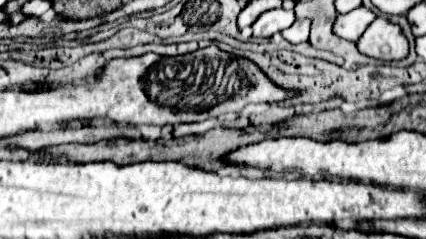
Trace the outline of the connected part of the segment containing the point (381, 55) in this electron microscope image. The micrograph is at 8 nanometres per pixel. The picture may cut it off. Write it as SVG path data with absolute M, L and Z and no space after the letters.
M382 16L368 26L364 36L360 36L358 48L362 54L384 62L402 60L408 56L408 40L402 28Z

